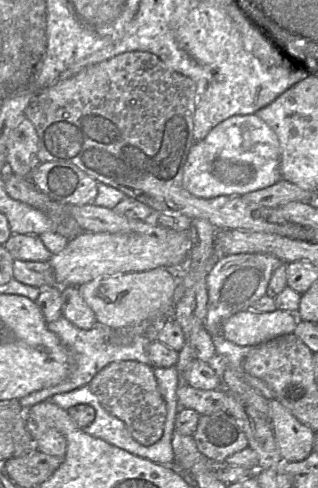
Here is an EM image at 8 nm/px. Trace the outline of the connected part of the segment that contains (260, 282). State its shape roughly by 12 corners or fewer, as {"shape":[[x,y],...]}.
{"shape":[[267,253],[232,254],[207,275],[204,327],[216,354],[267,400],[243,370],[253,347],[226,340],[222,326],[266,295],[282,263]]}

